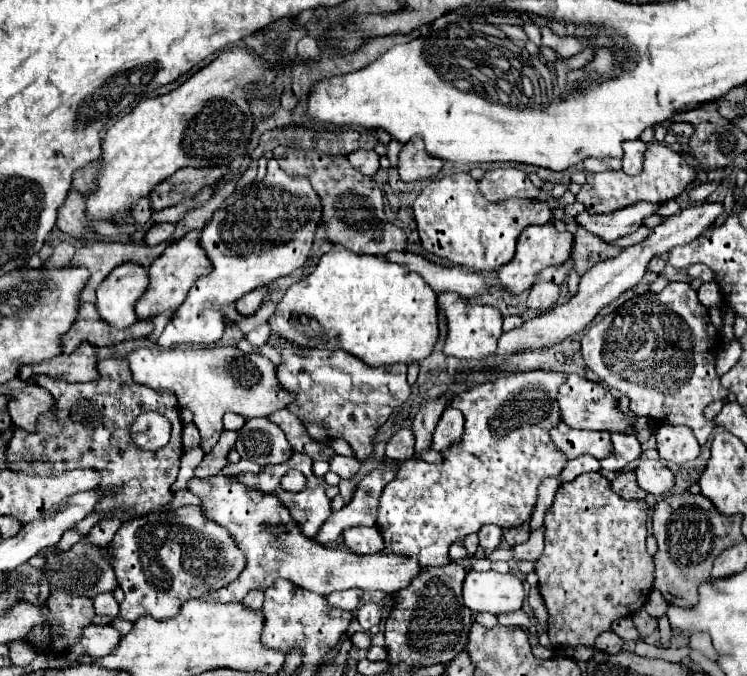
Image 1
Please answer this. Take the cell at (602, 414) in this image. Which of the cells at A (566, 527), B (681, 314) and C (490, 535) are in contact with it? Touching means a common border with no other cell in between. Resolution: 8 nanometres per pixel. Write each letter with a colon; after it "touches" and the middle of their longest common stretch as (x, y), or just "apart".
A: apart
B: touches (604, 386)
C: apart

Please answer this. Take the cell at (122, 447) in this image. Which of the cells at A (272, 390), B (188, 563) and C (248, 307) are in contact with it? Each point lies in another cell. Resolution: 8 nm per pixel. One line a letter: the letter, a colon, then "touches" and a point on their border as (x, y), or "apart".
A: touches (148, 386)
B: touches (145, 513)
C: apart

